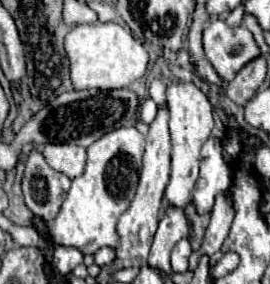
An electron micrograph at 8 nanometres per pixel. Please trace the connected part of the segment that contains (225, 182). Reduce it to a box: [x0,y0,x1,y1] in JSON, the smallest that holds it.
[194,138,234,214]

